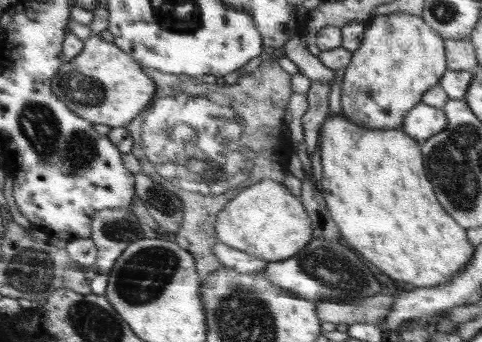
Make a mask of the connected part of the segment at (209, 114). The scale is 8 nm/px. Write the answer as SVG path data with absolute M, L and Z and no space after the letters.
M275 59L263 61L257 69L242 76L236 84L209 84L208 82L200 82L198 78L194 76L176 76L176 74L166 74L166 72L160 72L156 68L144 67L144 72L154 77L156 83L160 85L158 94L156 94L156 101L144 111L142 115L139 115L134 122L130 123L127 127L132 132L136 146L134 146L134 152L142 165L142 172L150 175L154 181L159 185L164 185L169 190L173 190L175 193L179 193L180 197L184 199L184 205L186 205L186 216L183 222L182 228L177 235L177 243L182 248L188 249L197 260L197 267L199 268L200 276L203 278L203 282L210 279L210 275L214 271L220 270L226 266L223 263L223 259L218 255L217 248L221 243L219 235L219 216L227 207L228 203L231 203L238 195L245 191L248 187L260 182L260 180L272 179L275 181L282 181L282 166L284 162L282 160L282 150L278 150L282 146L281 139L284 138L284 130L286 126L282 125L282 114L287 114L288 98L292 96L292 72L288 72L288 68L284 68L284 64L279 64Z

